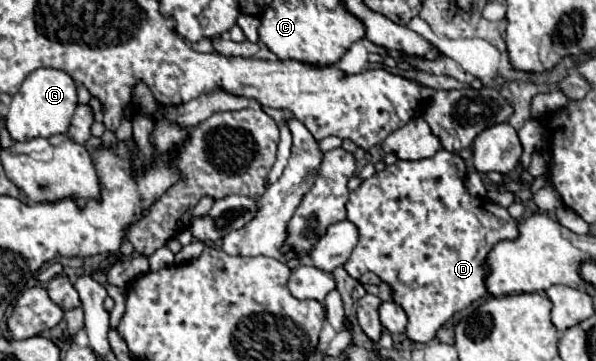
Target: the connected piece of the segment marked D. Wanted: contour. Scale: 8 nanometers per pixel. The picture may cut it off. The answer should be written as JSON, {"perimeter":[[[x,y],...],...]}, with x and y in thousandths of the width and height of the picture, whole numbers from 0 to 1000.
{"perimeter":[[[738,413],[728,435],[705,446],[664,446],[644,474],[631,474],[587,535],[581,562],[584,607],[601,629],[604,668],[577,745],[594,773],[604,773],[604,762],[624,751],[658,795],[661,834],[685,873],[681,928],[698,950],[725,945],[732,917],[765,861],[775,861],[792,834],[819,812],[812,778],[822,756],[815,734],[822,690],[836,668],[869,657],[869,612],[862,612],[846,573],[826,562],[822,551],[792,546],[779,518],[779,490],[782,457],[775,435]]]}

